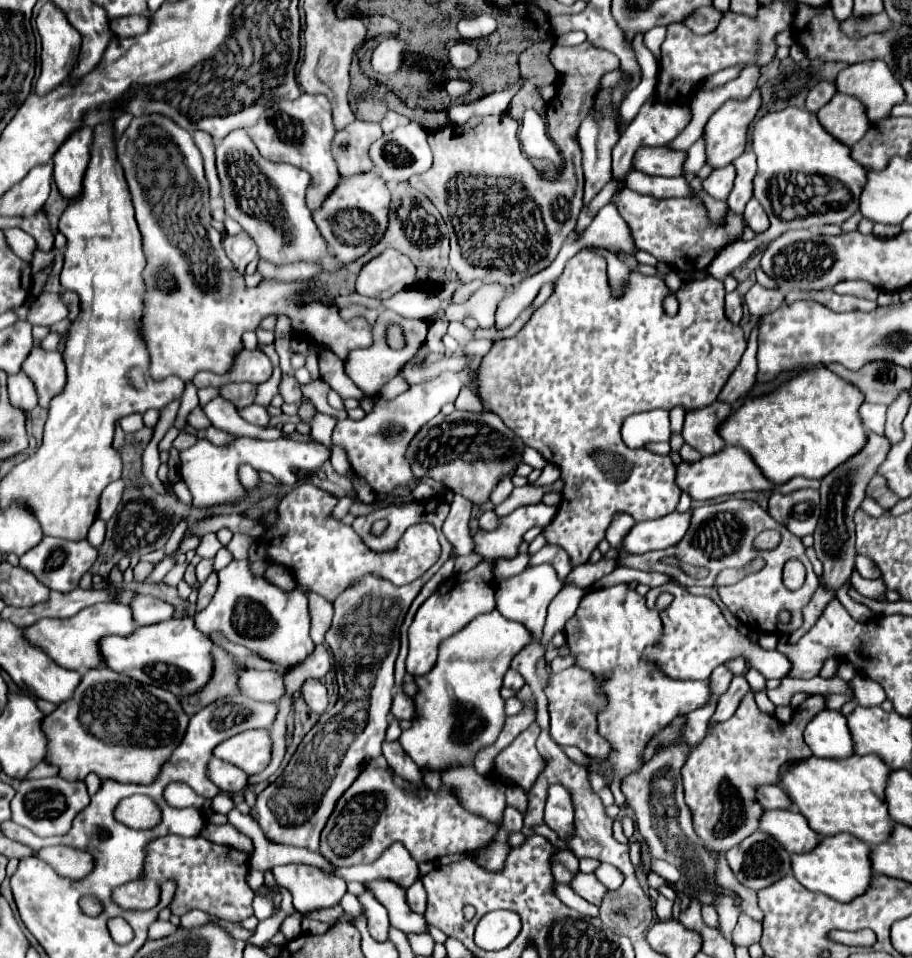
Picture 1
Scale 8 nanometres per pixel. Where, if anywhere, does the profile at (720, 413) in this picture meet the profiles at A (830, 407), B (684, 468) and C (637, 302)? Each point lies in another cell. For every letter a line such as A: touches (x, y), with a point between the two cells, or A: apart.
A: touches (718, 427)
B: touches (715, 452)
C: touches (702, 406)

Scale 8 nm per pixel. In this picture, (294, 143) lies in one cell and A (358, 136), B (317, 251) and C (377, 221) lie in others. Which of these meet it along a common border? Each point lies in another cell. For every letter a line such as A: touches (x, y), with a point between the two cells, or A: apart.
A: touches (333, 155)
B: touches (283, 162)
C: touches (326, 196)

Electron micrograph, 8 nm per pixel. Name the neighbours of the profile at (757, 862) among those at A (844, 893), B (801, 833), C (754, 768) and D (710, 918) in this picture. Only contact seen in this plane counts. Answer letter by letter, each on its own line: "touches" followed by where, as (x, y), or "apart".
A: touches (790, 864)
B: touches (775, 839)
C: touches (740, 843)
D: apart

